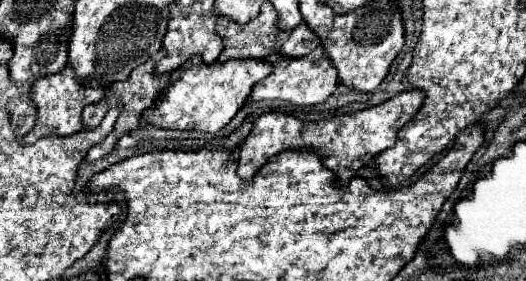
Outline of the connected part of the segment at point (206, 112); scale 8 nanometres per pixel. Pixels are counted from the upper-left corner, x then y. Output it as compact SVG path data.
M189 59L183 67L171 73L171 83L167 91L161 95L159 103L147 111L143 111L141 119L149 125L161 129L179 129L179 131L221 131L235 113L243 107L251 87L265 79L271 73L271 65L259 59L229 59L227 63L211 63L205 65L203 59Z

